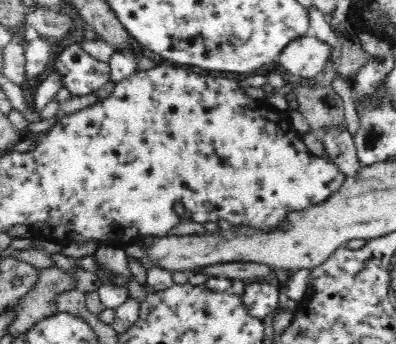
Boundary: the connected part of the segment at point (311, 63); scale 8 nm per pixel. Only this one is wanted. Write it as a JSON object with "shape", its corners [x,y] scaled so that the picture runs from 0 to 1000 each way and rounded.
{"shape":[[[780,99],[750,108],[715,142],[699,180],[742,230],[790,230],[816,212],[838,151],[826,125]]]}

